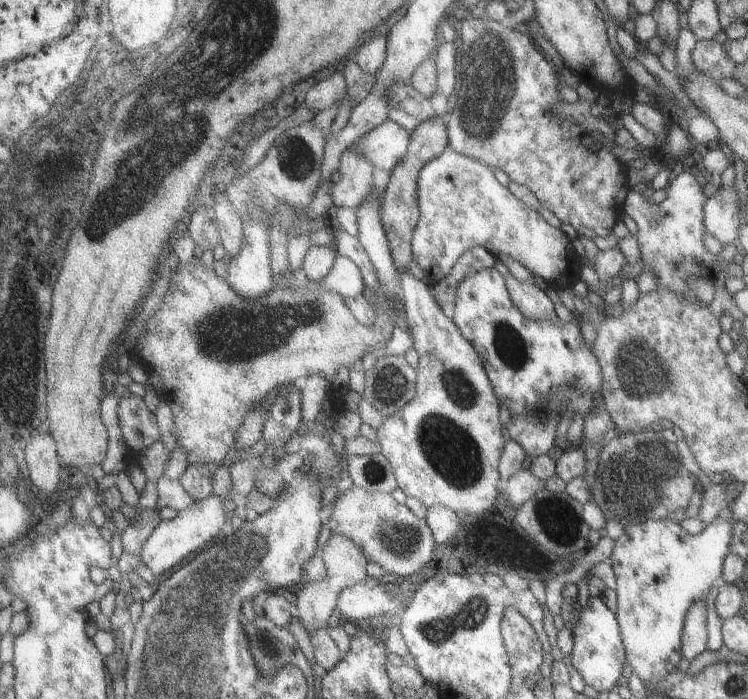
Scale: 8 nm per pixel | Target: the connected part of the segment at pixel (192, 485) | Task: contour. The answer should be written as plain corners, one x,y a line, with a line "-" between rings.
189,463
177,479
183,490
196,501
213,494
211,479
216,468
215,463

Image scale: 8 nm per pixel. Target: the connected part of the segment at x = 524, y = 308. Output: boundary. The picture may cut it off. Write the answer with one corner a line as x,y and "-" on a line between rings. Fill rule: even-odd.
510,274
508,277
505,276
504,285
511,299
511,304
521,313
523,318
534,321
554,318
555,307
539,287
534,288
529,284
519,283

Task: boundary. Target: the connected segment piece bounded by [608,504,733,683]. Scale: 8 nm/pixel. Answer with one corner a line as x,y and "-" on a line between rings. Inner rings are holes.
730,504
723,510
716,514
716,517
708,522
699,532
695,535
688,535
686,531
682,530
677,526
677,523
673,518
667,519
649,519
645,522
636,522
635,524
627,525
623,528
623,534
614,538
614,547
611,555
608,557
610,566
613,570
613,576
615,577
615,594
616,594
616,608
615,616
618,622
620,639
622,642
622,647
624,650
624,660
627,664
631,666
631,672
639,678
642,683
648,683
649,681
660,681
667,673
669,673
679,662
680,658
680,634
682,631
682,624
684,623
685,615
690,609
690,606
698,601
702,597
707,595
709,588
715,584
719,583
719,576
721,572
721,565
724,556
727,554
727,547
729,544
729,539
731,538
732,526
728,521
729,511
728,508

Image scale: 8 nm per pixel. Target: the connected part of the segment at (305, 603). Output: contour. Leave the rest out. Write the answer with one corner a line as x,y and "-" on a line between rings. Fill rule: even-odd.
330,534
328,539
320,548
320,557
325,567
326,573
321,580
315,581
313,583
305,583
304,585
299,585
290,595
292,597
292,603
294,606
294,616
296,616
297,622
306,630
309,638
309,633
320,628
327,628
327,618
331,614
331,611
336,606
336,598
339,591
342,588
348,587
349,585
354,585
359,582
363,582
366,577
365,566
367,566
368,560
360,552
356,544
353,544
351,540
345,538
341,535

